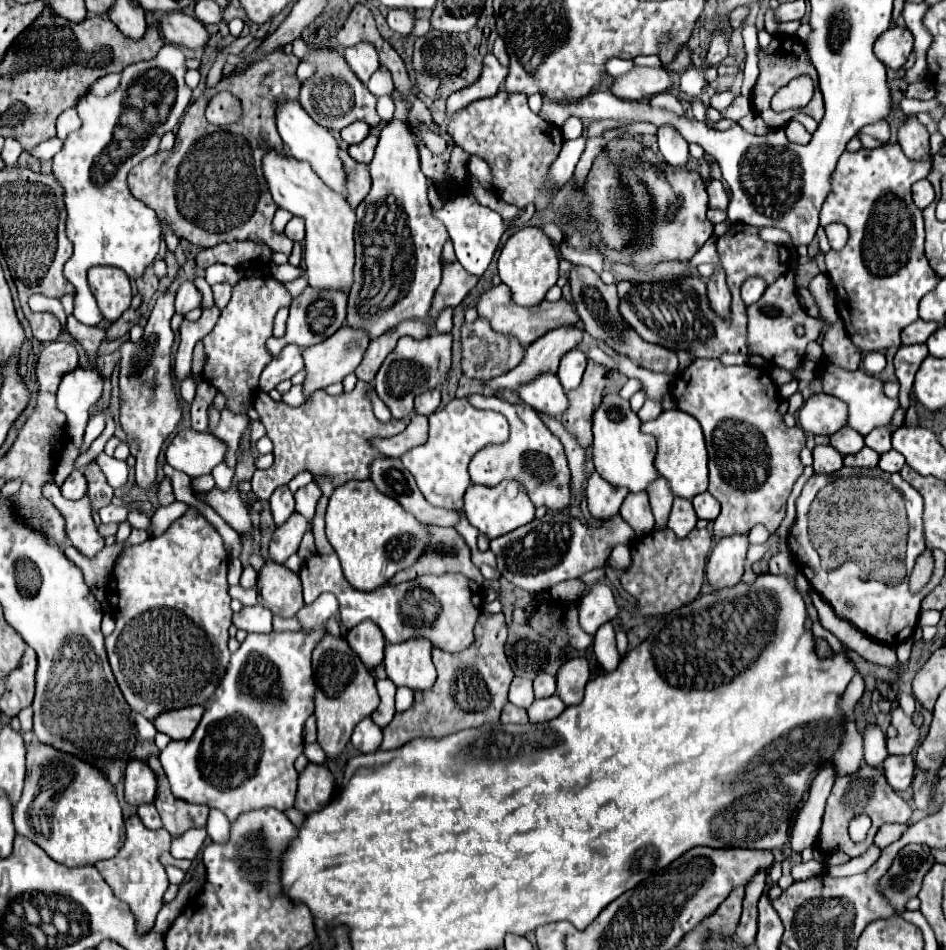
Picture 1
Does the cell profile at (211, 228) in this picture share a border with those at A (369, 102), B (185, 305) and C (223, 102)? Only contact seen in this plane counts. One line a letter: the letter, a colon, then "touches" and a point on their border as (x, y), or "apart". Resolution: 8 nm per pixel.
A: touches (299, 90)
B: apart
C: touches (228, 123)

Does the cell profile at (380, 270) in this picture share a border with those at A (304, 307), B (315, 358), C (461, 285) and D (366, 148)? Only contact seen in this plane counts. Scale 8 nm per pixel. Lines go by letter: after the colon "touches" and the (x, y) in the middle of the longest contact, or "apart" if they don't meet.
A: touches (345, 309)
B: touches (360, 330)
C: touches (435, 292)
D: touches (374, 150)

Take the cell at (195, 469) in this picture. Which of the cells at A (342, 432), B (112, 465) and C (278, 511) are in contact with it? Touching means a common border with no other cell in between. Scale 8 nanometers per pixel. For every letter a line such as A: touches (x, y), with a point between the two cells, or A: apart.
A: apart
B: apart
C: apart

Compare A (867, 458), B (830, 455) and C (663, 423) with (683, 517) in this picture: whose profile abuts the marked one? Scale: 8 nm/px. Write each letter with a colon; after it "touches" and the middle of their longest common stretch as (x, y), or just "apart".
A: apart
B: apart
C: touches (683, 497)

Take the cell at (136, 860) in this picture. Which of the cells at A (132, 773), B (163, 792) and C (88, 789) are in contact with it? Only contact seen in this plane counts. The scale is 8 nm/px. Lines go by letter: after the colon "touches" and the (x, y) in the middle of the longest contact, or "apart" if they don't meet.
A: touches (145, 803)
B: touches (161, 820)
C: touches (119, 848)

